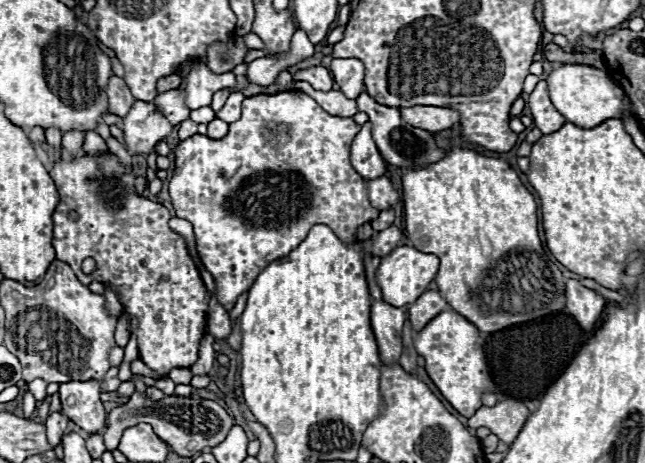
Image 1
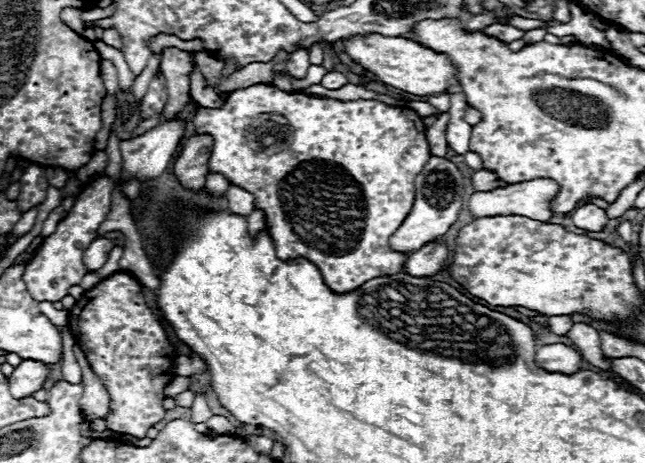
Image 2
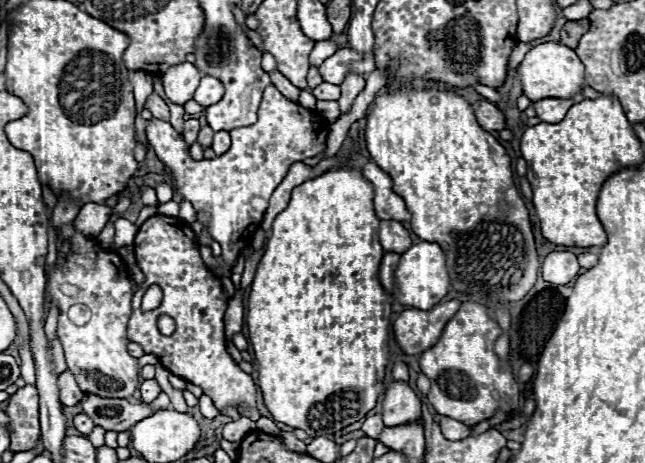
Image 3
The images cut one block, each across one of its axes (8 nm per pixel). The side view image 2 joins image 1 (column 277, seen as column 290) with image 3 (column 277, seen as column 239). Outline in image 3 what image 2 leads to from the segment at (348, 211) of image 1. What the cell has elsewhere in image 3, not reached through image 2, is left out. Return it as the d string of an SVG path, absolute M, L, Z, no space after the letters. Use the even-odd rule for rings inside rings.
M274 86L264 90L256 124L234 128L230 150L214 160L204 158L192 162L184 138L168 122L152 118L146 126L148 144L172 170L180 196L190 200L196 210L210 212L212 220L208 224L208 234L222 246L222 256L228 268L232 268L240 250L250 244L254 230L262 222L270 194L288 174L290 164L320 154L326 148L326 134L328 124L320 120L316 112L310 116L310 110L286 100Z

